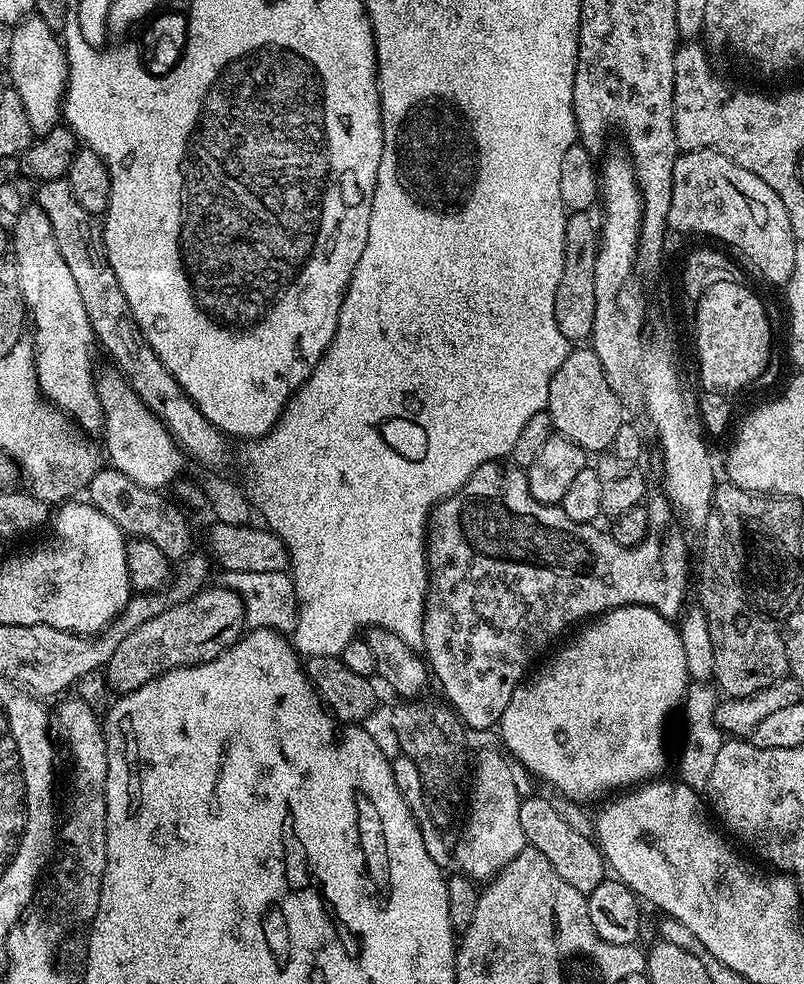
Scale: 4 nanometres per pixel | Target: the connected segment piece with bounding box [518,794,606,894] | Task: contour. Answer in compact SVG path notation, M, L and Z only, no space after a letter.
M525 795L520 801L518 818L522 822L522 834L527 847L538 850L550 861L550 866L558 870L558 878L570 882L574 890L589 893L598 886L598 882L606 879L606 865L604 855L600 853L600 847L595 839L582 837L573 831L565 819L554 810L549 797Z

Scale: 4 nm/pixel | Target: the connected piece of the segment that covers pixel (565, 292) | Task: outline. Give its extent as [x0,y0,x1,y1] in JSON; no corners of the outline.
[554,212,598,342]

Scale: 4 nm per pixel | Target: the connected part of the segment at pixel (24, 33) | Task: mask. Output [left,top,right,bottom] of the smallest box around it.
[8,14,68,134]

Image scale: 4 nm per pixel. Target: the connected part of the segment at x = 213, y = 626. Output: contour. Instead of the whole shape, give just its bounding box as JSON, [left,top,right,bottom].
[106,587,246,694]

